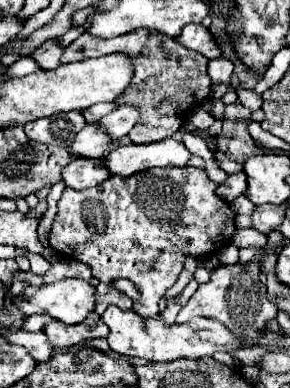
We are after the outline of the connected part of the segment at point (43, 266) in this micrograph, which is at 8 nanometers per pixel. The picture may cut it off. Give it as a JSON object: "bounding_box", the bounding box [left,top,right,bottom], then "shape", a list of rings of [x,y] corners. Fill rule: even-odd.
{"bounding_box":[23,250,51,276],"shape":[[[26,250],[23,254],[30,263],[30,270],[38,276],[44,275],[51,267],[51,263],[45,260],[41,255],[34,254]]]}

